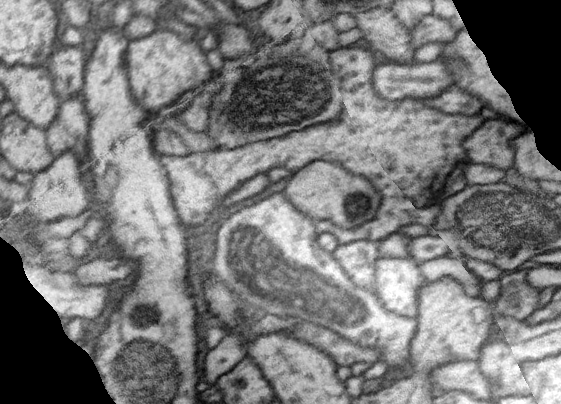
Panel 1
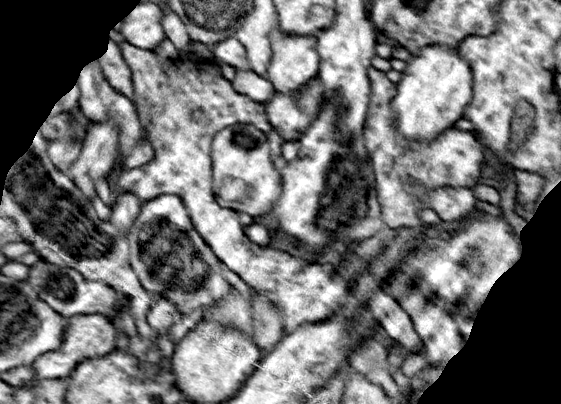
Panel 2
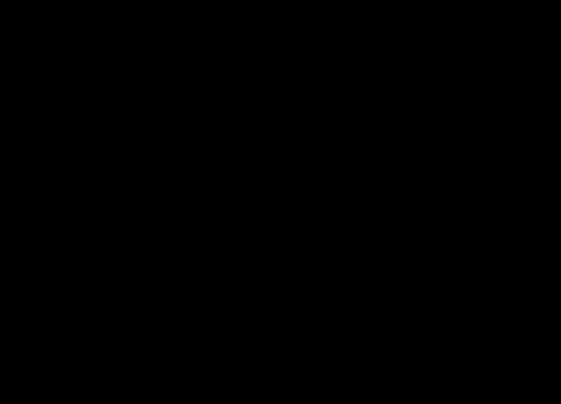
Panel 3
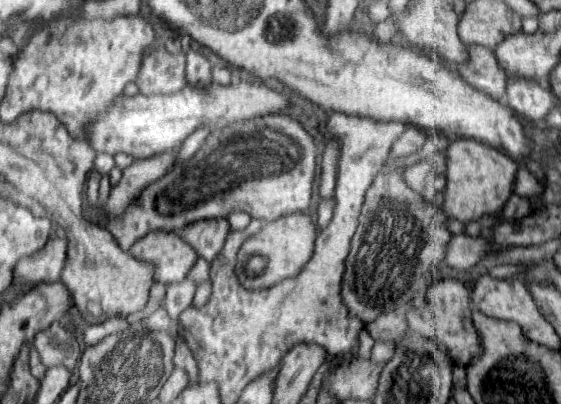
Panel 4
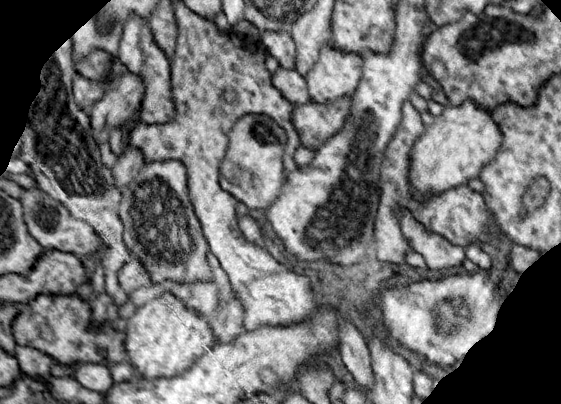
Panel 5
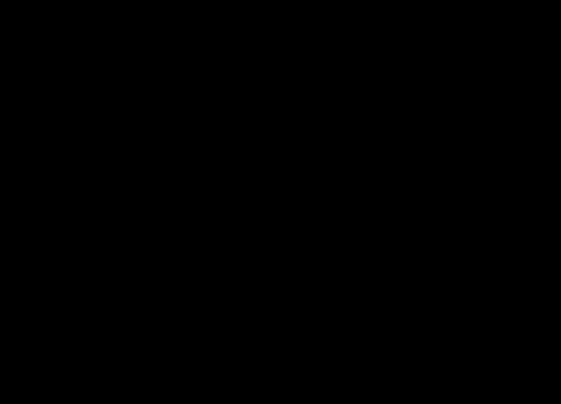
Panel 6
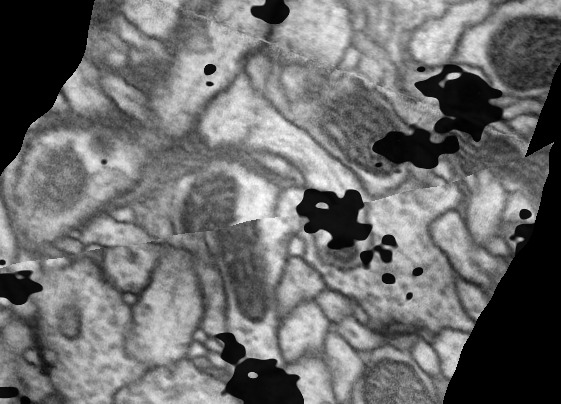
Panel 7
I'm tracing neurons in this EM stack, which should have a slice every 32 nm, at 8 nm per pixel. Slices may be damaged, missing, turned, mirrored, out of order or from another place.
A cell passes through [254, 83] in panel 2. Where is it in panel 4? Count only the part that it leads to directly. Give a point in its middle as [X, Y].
[200, 274]

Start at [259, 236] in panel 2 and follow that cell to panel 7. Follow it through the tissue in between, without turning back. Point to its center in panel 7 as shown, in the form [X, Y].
[274, 164]

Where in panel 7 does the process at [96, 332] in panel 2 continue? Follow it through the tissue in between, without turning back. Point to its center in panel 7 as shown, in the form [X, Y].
[434, 43]

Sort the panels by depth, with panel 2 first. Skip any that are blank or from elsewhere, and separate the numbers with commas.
2, 5, 7, 1, 4

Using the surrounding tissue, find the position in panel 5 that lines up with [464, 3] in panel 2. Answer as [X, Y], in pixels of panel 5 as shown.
[516, 69]

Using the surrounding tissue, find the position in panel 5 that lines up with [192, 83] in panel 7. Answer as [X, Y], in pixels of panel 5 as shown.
[294, 345]

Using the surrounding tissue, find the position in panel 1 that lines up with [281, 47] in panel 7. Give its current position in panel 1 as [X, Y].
[167, 112]

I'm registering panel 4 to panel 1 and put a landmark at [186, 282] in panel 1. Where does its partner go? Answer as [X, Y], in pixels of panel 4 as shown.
[282, 81]

